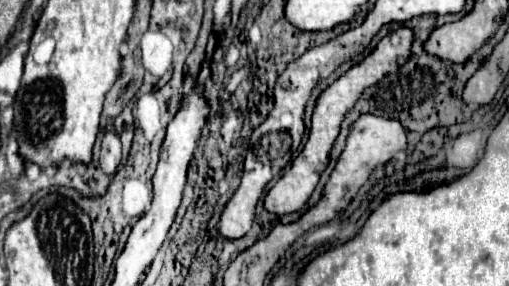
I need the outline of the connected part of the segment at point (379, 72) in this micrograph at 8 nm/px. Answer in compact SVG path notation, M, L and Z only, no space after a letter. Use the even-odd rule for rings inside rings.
M399 28L399 30L393 30L389 32L381 42L379 46L357 66L353 66L347 74L343 74L335 84L331 84L317 100L317 106L315 106L315 112L313 112L313 124L311 124L311 134L309 134L309 140L303 148L303 152L293 160L293 166L291 170L281 178L277 180L277 184L269 190L267 198L265 198L265 208L273 214L289 214L289 212L297 212L301 210L307 200L311 198L317 182L319 182L319 176L321 172L325 170L325 166L329 164L329 152L339 136L339 130L341 130L341 122L345 120L345 114L355 106L355 102L361 98L361 94L375 86L379 80L383 80L385 76L389 74L395 74L409 58L411 58L411 46L413 46L413 40L415 40L415 34L411 28Z

